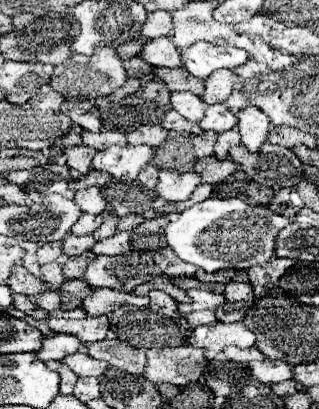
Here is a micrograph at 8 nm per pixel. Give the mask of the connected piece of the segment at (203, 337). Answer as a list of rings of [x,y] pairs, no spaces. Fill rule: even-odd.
[[[216,321],[214,325],[196,327],[188,345],[200,347],[206,351],[208,359],[214,359],[224,347],[252,347],[256,343],[256,333],[252,333],[244,323],[222,323]]]

